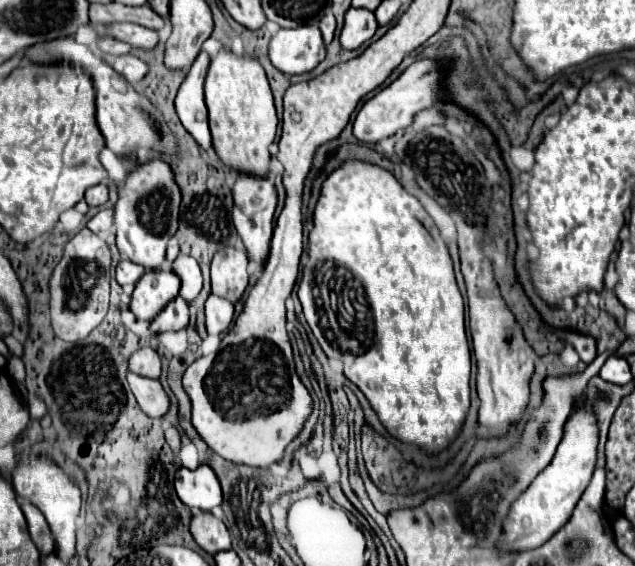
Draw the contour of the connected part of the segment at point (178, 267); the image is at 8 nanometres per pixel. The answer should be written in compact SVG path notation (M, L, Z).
M178 256L172 262L172 270L182 280L180 296L186 298L188 302L192 302L200 294L200 290L202 290L202 272L200 272L198 262L192 256Z

